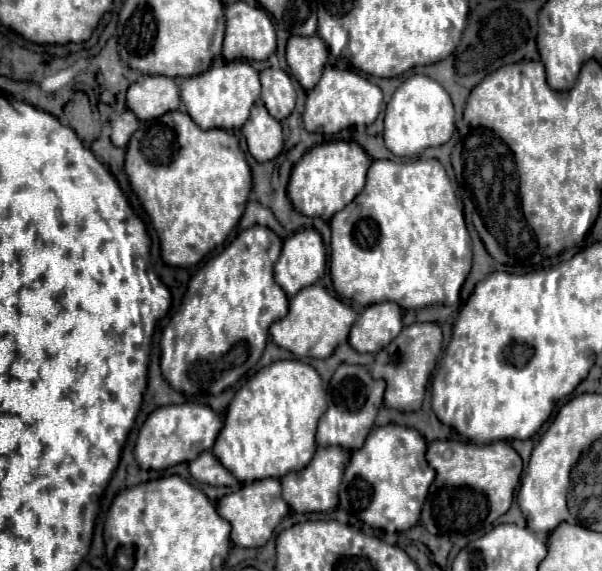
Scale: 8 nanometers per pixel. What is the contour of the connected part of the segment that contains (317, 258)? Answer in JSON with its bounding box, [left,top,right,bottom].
[275,228,325,298]

